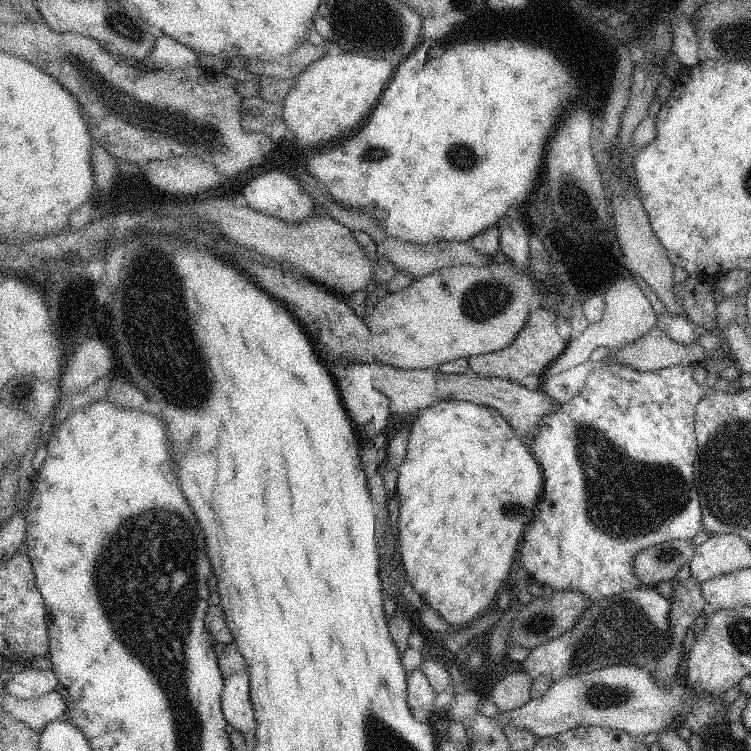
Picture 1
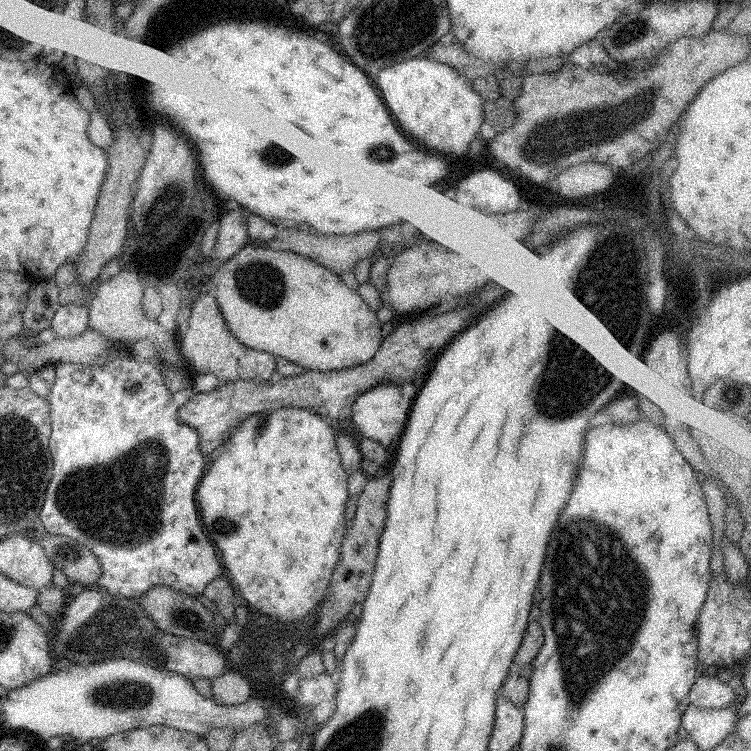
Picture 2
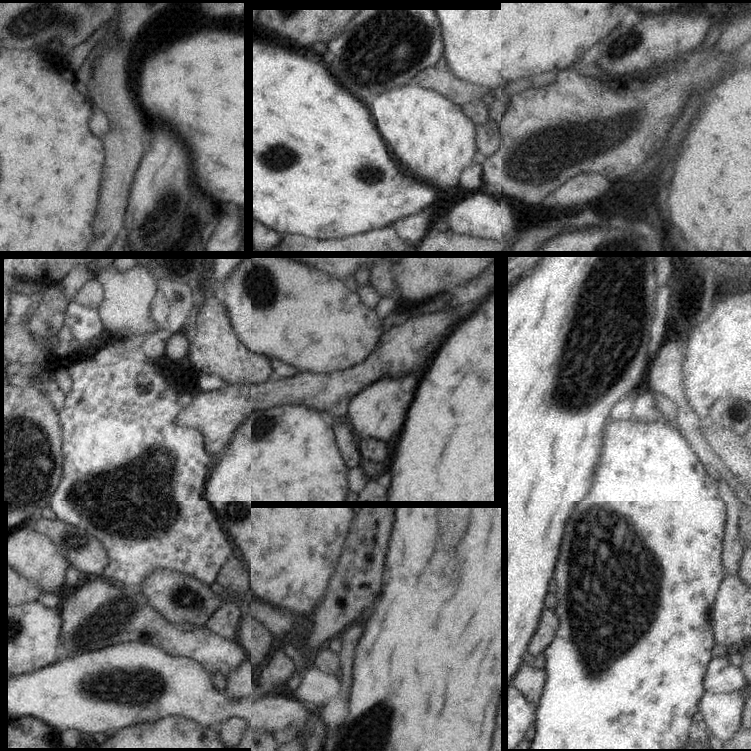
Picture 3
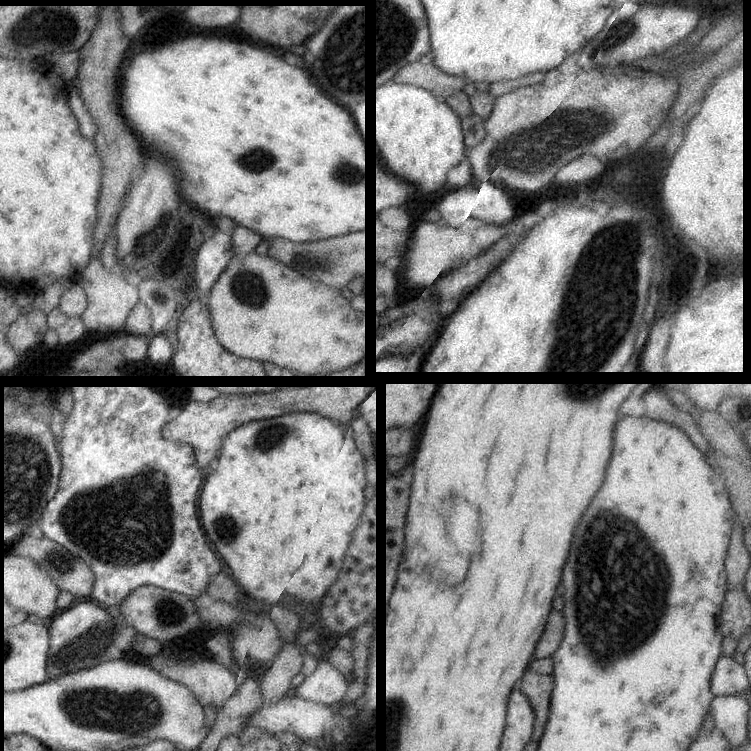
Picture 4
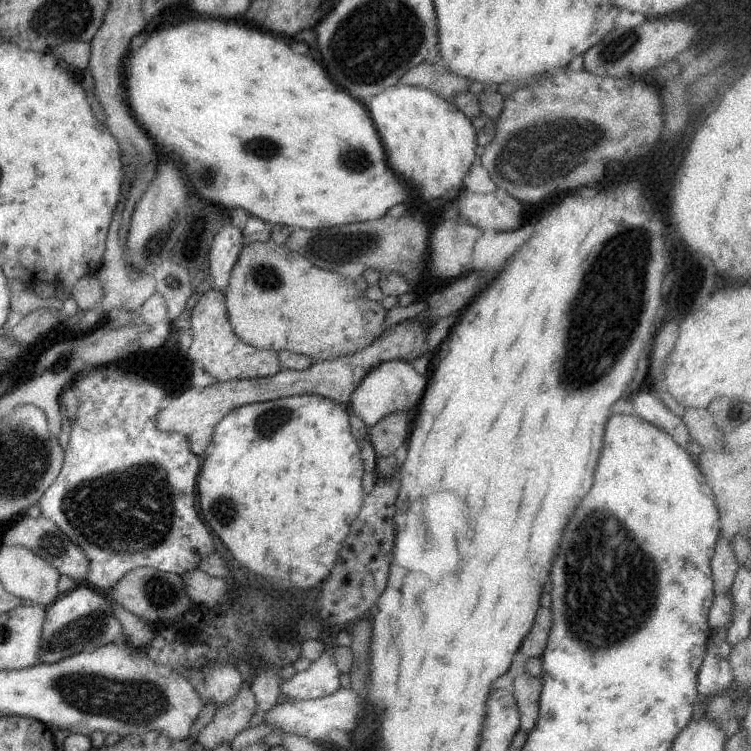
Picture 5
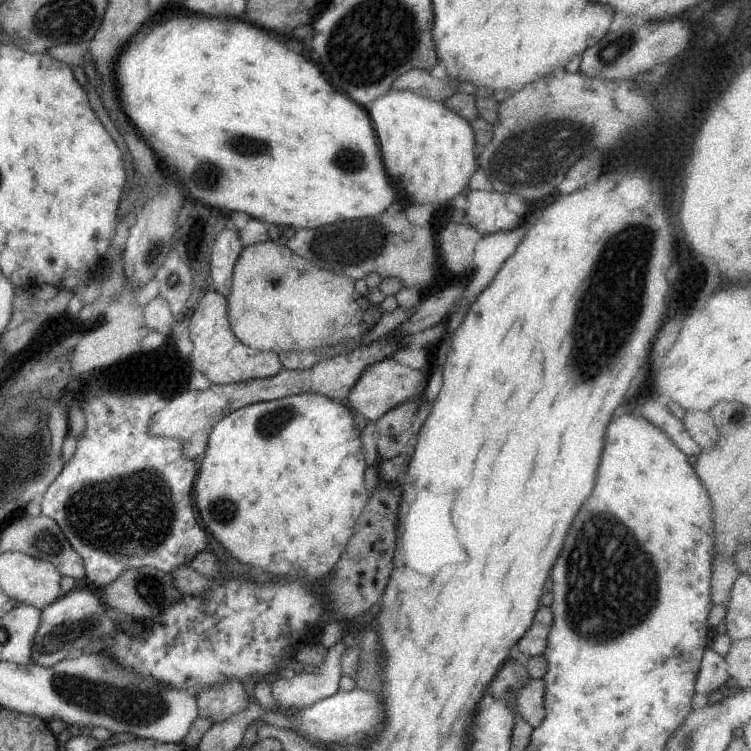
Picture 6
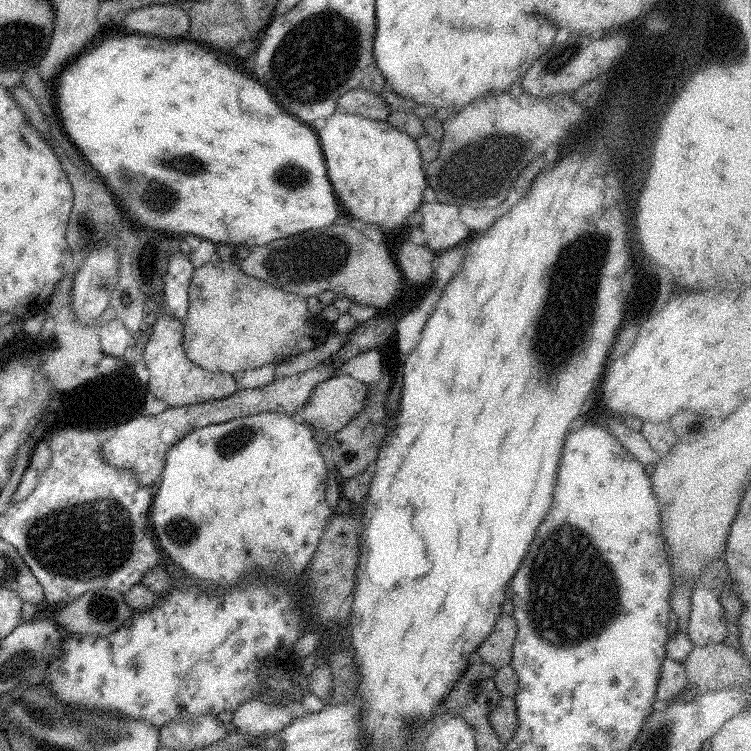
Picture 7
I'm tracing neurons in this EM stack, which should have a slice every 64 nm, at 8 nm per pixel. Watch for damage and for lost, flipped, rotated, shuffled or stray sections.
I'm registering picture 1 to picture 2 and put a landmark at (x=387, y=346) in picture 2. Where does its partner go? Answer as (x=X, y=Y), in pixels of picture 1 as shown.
(x=357, y=322)

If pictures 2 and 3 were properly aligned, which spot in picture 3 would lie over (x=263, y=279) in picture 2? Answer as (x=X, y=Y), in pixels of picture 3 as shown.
(x=257, y=282)

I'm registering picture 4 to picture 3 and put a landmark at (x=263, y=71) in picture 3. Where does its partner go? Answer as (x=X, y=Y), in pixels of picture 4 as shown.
(x=247, y=73)

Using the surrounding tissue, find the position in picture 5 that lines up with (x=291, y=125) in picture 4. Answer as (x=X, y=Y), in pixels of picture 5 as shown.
(x=305, y=113)

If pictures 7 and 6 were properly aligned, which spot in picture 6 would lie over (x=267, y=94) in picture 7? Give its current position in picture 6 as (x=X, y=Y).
(x=319, y=76)

